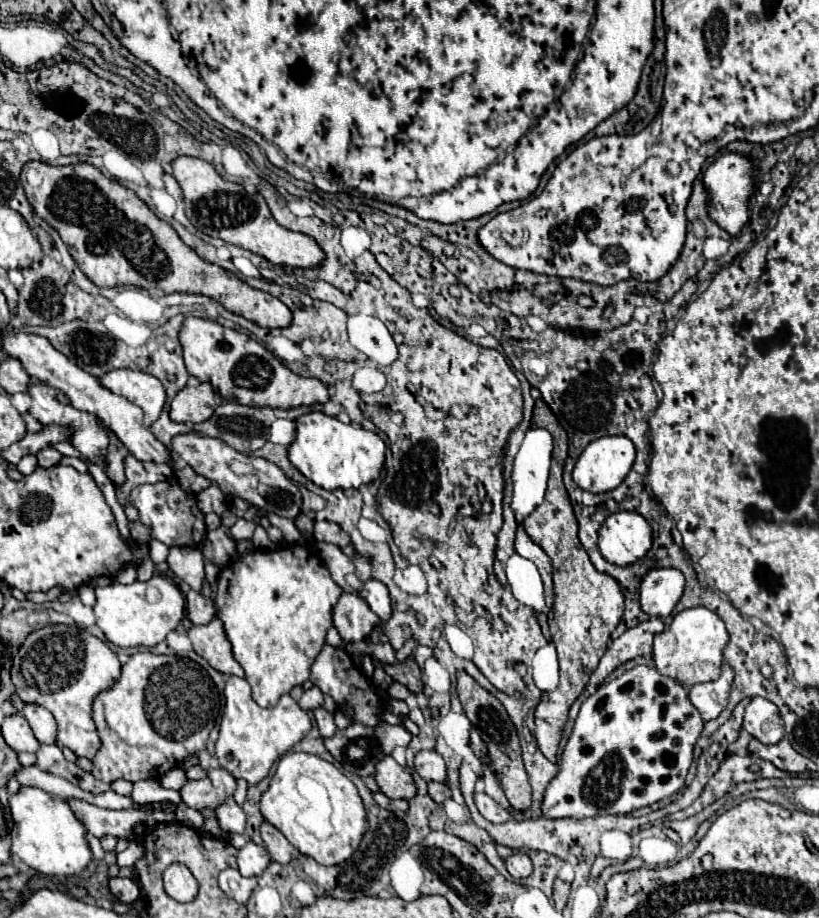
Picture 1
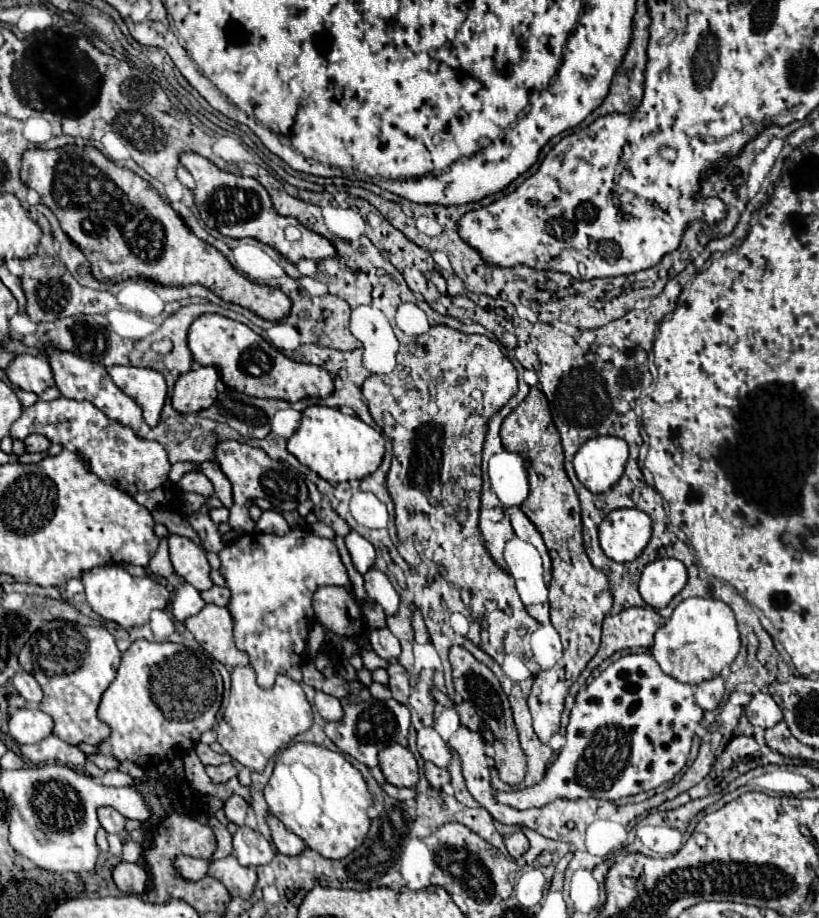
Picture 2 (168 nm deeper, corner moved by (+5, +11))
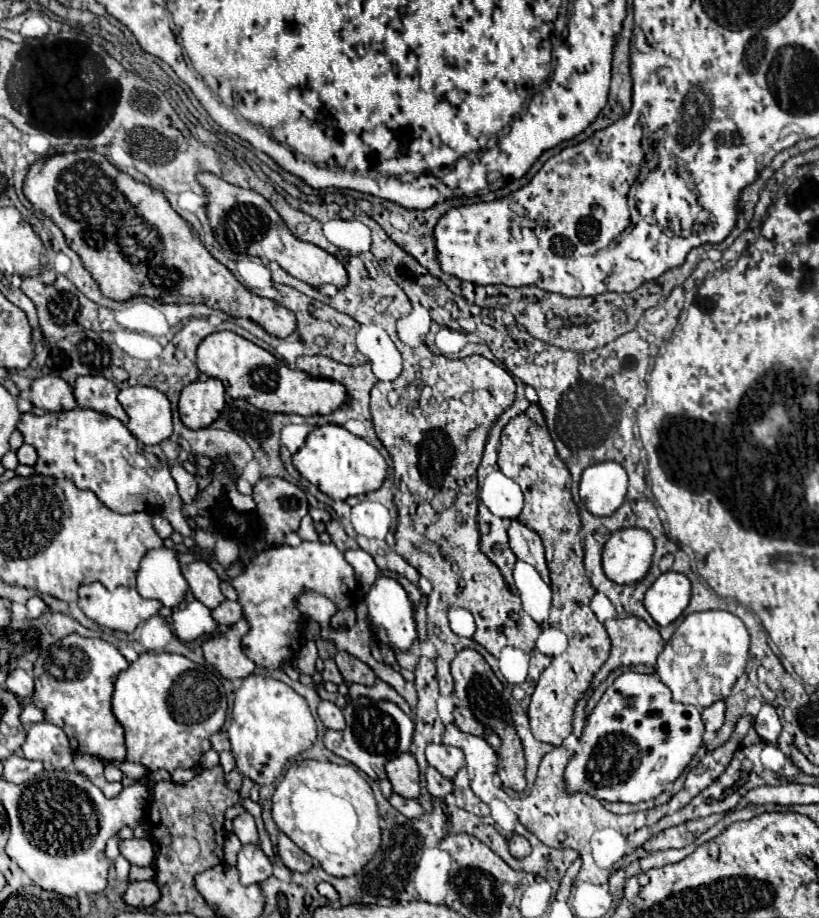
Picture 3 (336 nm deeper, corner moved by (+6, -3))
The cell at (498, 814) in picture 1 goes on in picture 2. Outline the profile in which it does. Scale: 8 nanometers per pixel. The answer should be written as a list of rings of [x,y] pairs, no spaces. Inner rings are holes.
[[[623,655],[619,661],[611,663],[599,677],[593,679],[585,689],[579,691],[575,707],[571,709],[565,747],[561,749],[557,761],[549,767],[543,781],[533,787],[515,793],[497,793],[501,803],[509,803],[515,809],[541,807],[555,799],[581,799],[597,797],[615,801],[621,797],[637,795],[641,791],[651,791],[667,781],[671,781],[687,763],[695,729],[703,719],[703,709],[695,703],[693,687],[681,685],[681,681],[669,677],[661,671],[651,655]]]

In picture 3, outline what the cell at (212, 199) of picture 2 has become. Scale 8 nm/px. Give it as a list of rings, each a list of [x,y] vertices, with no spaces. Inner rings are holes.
[[[200,173],[200,175],[196,175],[196,179],[204,187],[204,193],[208,199],[206,201],[208,221],[210,221],[214,237],[222,245],[222,249],[260,257],[260,235],[262,235],[262,259],[280,263],[280,267],[284,271],[288,271],[292,277],[296,277],[312,287],[318,287],[324,283],[342,287],[348,283],[344,265],[334,255],[326,253],[324,249],[320,249],[312,243],[304,243],[298,237],[294,237],[288,231],[288,227],[284,225],[282,217],[272,209],[272,205],[262,195],[258,195],[256,191],[250,191],[250,189],[230,185],[212,173]]]

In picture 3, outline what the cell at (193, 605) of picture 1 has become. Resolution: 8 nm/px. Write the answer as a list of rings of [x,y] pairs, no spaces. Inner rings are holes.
[[[224,601],[220,603],[216,609],[212,609],[212,617],[218,625],[222,627],[230,627],[232,623],[236,623],[242,617],[242,607],[236,601]]]

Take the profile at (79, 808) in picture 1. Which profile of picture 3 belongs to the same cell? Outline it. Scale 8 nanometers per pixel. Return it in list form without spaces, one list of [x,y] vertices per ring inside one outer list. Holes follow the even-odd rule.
[[[130,839],[130,841],[120,841],[118,843],[120,853],[130,861],[130,865],[152,865],[154,859],[154,849],[148,839]]]

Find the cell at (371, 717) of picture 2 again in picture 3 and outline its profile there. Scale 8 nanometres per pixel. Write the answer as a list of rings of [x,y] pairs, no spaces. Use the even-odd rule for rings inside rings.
[[[358,697],[356,701],[348,701],[344,707],[346,729],[344,731],[326,731],[324,745],[338,757],[350,761],[360,771],[364,771],[372,779],[384,779],[384,763],[406,753],[412,745],[414,723],[412,719],[390,701],[372,701],[368,697]]]

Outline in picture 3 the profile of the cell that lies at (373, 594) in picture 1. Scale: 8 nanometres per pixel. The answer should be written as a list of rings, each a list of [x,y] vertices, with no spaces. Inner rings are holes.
[[[380,575],[372,589],[366,595],[366,603],[368,603],[368,615],[370,615],[370,623],[376,629],[378,639],[384,639],[386,643],[390,643],[392,649],[402,649],[406,651],[412,641],[418,637],[416,635],[416,623],[414,623],[414,613],[412,613],[412,603],[404,591],[404,587],[392,579],[392,577],[384,577]]]

